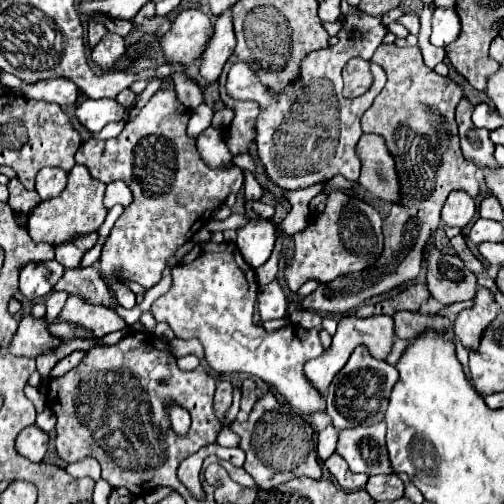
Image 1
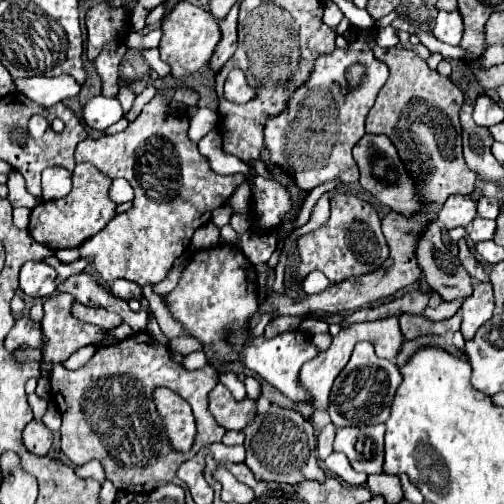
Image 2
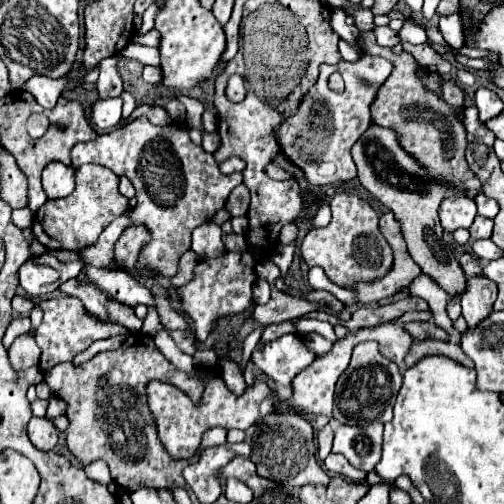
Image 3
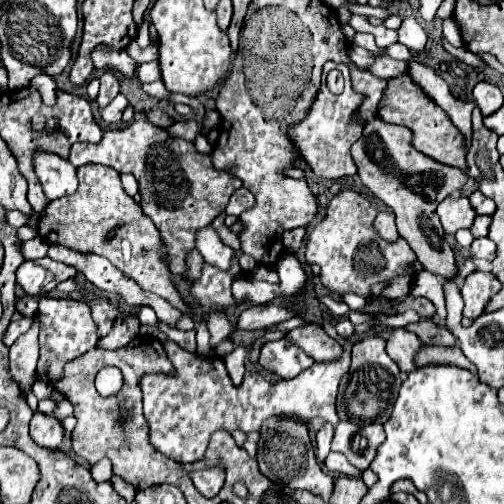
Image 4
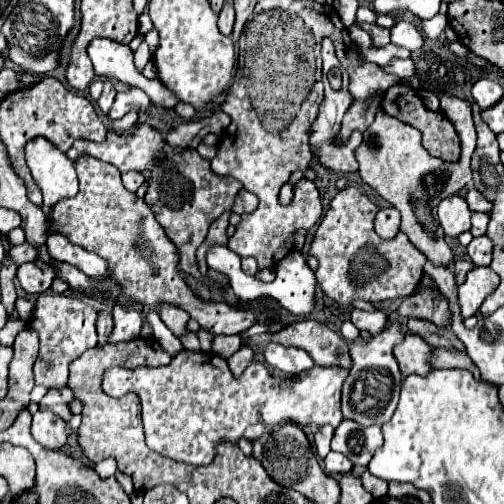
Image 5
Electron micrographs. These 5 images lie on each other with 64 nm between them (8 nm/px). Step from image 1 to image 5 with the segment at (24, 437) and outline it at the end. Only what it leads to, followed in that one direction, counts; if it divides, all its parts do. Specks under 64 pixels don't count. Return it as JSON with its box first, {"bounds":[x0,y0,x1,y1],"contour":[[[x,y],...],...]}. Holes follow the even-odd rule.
{"bounds":[32,410,66,450],"contour":[[[38,410],[32,416],[32,436],[48,450],[58,450],[66,444],[66,422],[50,410]]]}

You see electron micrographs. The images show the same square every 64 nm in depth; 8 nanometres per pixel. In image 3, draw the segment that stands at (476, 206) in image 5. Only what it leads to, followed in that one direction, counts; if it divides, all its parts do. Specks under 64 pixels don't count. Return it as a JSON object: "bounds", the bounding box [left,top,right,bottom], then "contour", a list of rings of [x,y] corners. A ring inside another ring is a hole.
{"bounds":[474,192,498,218],"contour":[[[482,192],[476,194],[474,202],[478,204],[478,214],[480,214],[480,216],[484,216],[484,218],[494,218],[494,216],[498,214],[498,204],[496,204],[496,200],[484,196]]]}

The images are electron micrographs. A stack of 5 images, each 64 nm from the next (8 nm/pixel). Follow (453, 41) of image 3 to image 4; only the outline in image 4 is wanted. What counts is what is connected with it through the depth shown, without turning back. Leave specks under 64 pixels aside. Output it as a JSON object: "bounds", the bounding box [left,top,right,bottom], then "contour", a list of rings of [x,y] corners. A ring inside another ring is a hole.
{"bounds":[444,18,462,48],"contour":[[[446,18],[446,20],[444,20],[444,38],[446,38],[452,46],[456,46],[456,48],[460,48],[460,46],[462,46],[460,30],[456,28],[456,22],[452,22],[450,18]]]}

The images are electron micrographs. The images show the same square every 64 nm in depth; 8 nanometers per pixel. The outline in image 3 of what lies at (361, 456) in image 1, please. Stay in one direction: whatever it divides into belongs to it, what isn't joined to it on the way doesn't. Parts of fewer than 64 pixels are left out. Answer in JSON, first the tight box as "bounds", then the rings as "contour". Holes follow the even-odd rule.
{"bounds":[332,422,382,472],"contour":[[[372,422],[368,426],[338,426],[332,452],[344,454],[346,460],[358,470],[370,472],[380,460],[382,452],[382,424]]]}

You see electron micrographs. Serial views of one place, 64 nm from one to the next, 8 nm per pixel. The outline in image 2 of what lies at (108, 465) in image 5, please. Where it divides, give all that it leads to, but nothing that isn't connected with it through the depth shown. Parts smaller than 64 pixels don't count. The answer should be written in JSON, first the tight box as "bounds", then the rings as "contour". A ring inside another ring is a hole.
{"bounds":[76,460,106,484],"contour":[[[90,460],[88,464],[84,464],[84,466],[78,466],[78,468],[76,468],[76,472],[78,472],[78,476],[82,476],[82,478],[92,478],[92,480],[98,480],[100,484],[106,480],[104,466],[102,466],[98,460]]]}

